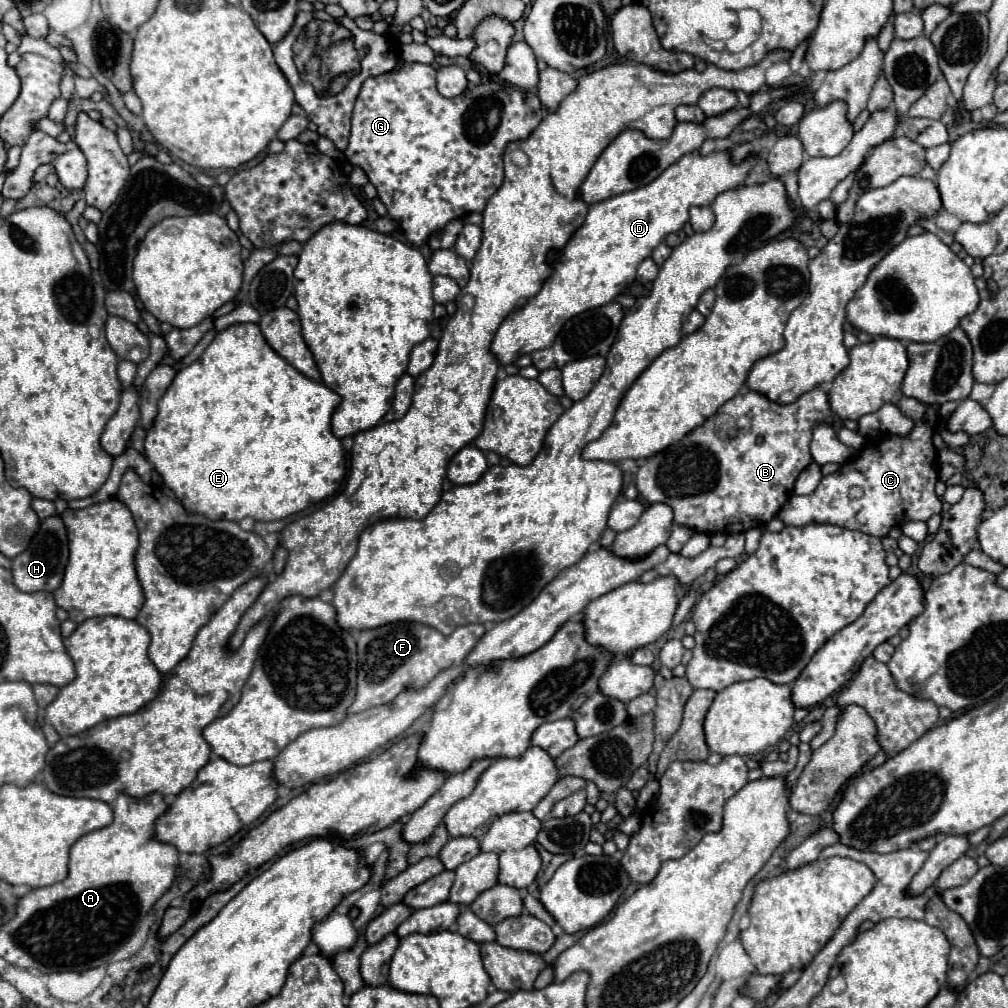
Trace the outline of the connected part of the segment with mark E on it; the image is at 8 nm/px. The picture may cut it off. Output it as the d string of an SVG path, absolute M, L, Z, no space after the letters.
M237 323L217 333L195 363L177 371L169 389L159 399L159 413L145 437L145 453L149 461L155 465L155 469L159 471L159 475L163 477L165 485L173 489L173 493L181 499L183 507L191 513L203 513L205 517L211 517L211 519L229 519L229 521L241 521L245 517L253 517L255 521L285 519L289 515L295 515L307 509L311 503L331 497L339 489L345 477L345 451L341 441L331 433L331 415L339 403L341 403L341 397L335 391L331 391L325 383L305 377L293 365L289 365L281 355L277 355L273 347L265 341L257 323Z

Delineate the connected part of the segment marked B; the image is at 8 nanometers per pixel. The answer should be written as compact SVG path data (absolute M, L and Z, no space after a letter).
M821 389L803 393L791 405L771 403L767 397L753 391L741 391L731 401L719 407L703 425L687 433L681 443L669 445L665 451L647 457L635 475L635 485L639 495L647 503L665 503L673 509L673 523L685 525L695 533L705 535L733 535L745 533L753 527L769 523L783 503L793 493L793 483L797 475L813 461L809 453L811 429L815 423L831 423L831 409L827 395Z

